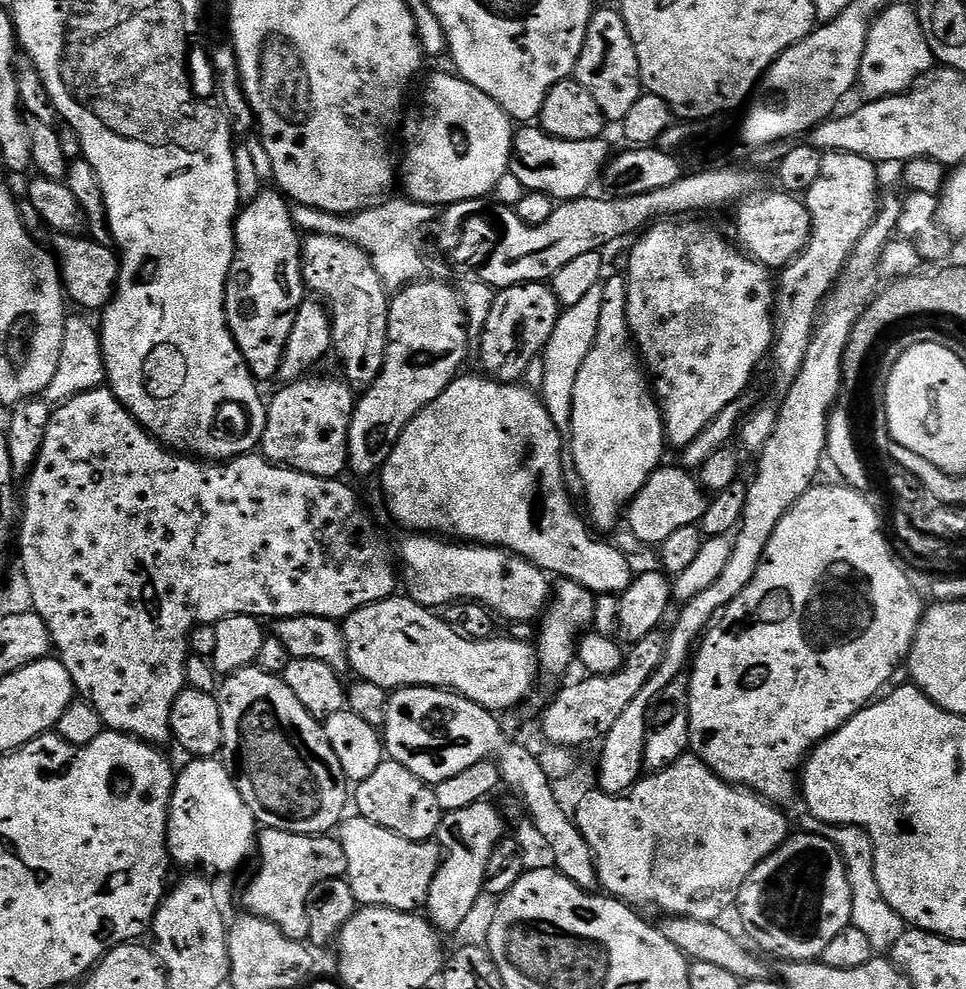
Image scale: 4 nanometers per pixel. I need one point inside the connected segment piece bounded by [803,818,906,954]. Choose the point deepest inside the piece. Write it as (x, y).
(871, 913)

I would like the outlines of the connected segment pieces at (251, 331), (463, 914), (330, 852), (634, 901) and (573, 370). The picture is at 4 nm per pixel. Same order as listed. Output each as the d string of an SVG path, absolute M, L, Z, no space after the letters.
M268 190L260 191L258 198L251 201L251 203L249 203L236 217L236 253L234 254L234 262L232 263L232 269L228 275L228 285L226 286L226 314L228 315L228 329L232 331L232 337L238 346L238 350L242 350L242 354L248 363L249 370L252 371L253 376L256 377L257 381L260 382L272 379L275 381L277 377L279 377L280 367L283 364L284 351L290 342L290 332L294 330L294 324L298 318L298 314L300 313L300 307L304 305L306 299L302 236L298 231L295 222L292 220L292 208L290 207L289 201L285 199L279 191L271 191L272 192L268 192Z
M479 800L466 810L446 812L440 821L441 837L446 855L441 859L440 869L434 878L428 895L426 916L441 933L456 932L468 920L468 915L476 908L476 903L484 896L486 866L490 866L490 854L505 839L504 816L488 800Z
M264 828L258 836L260 865L244 892L245 913L270 921L295 940L307 941L310 934L308 901L318 882L339 880L347 873L346 854L339 839L331 835L303 836Z
M685 754L681 760L674 762L661 772L645 775L633 787L631 791L620 796L612 796L599 790L593 790L580 805L574 808L574 819L577 828L586 838L590 846L592 855L596 857L596 878L599 887L607 895L624 901L629 906L641 906L640 904L653 904L656 908L661 908L665 917L681 916L691 920L710 920L713 922L721 919L720 915L729 907L736 903L736 896L742 890L746 878L754 869L766 859L770 854L774 854L784 845L785 840L790 835L788 820L783 816L781 809L773 804L771 800L764 799L763 796L756 795L755 792L747 791L735 784L728 784L710 766L706 766L694 754Z
M596 287L582 298L574 306L564 308L560 313L558 322L554 326L554 334L550 334L548 344L542 353L542 364L544 360L544 392L542 399L550 418L561 430L573 427L572 415L575 408L575 386L579 380L579 371L586 362L586 356L596 341L598 334L598 320L602 318L604 302L603 287Z

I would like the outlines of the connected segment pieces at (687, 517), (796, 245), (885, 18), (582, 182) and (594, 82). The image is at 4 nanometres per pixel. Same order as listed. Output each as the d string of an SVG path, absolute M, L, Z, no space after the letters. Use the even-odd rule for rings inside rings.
M661 466L628 505L626 524L628 520L629 530L642 543L659 546L666 542L666 538L670 538L670 534L682 530L682 526L699 525L703 521L709 503L709 493L689 469L683 466L677 466L677 468Z
M777 190L769 196L757 195L735 209L739 247L769 270L783 270L806 250L812 241L812 219L807 203L799 195Z
M897 2L886 11L879 13L872 21L868 32L866 54L860 67L859 91L865 92L868 100L880 100L883 96L899 96L909 91L934 67L932 48L920 25L917 9L904 2Z
M539 126L521 128L512 138L510 175L518 178L524 189L551 196L556 202L582 199L593 191L610 159L607 139L563 140L546 134Z
M597 7L593 11L586 30L586 42L582 42L582 54L578 54L574 78L590 90L590 98L598 102L598 110L602 110L605 121L623 122L626 114L633 109L634 102L638 102L642 94L638 54L624 16L615 7Z

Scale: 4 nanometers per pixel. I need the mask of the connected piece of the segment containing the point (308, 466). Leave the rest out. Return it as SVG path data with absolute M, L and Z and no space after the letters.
M312 379L285 383L284 389L267 401L268 421L260 448L271 464L334 480L343 477L348 468L348 435L357 397L352 385L343 379Z

